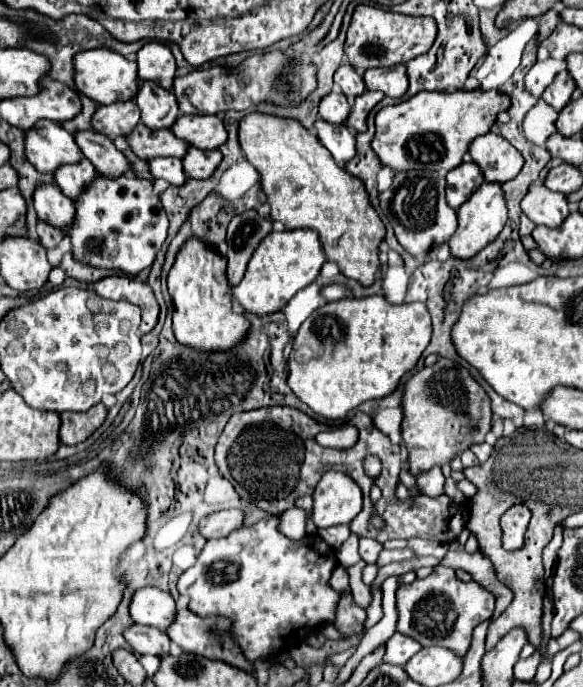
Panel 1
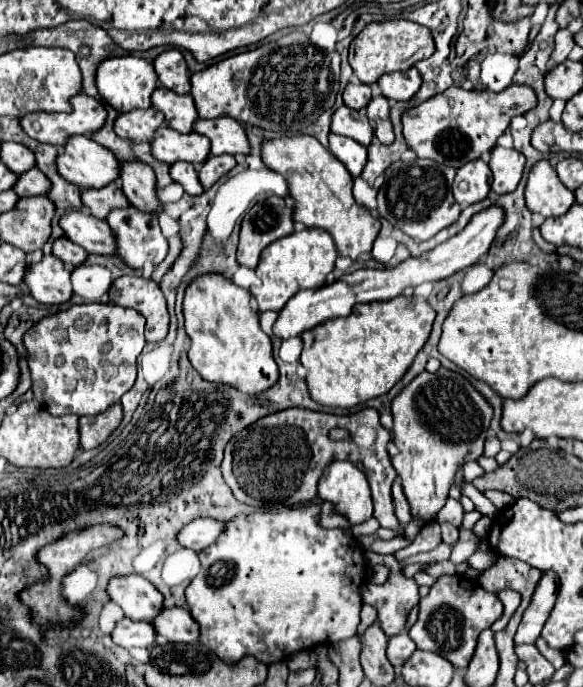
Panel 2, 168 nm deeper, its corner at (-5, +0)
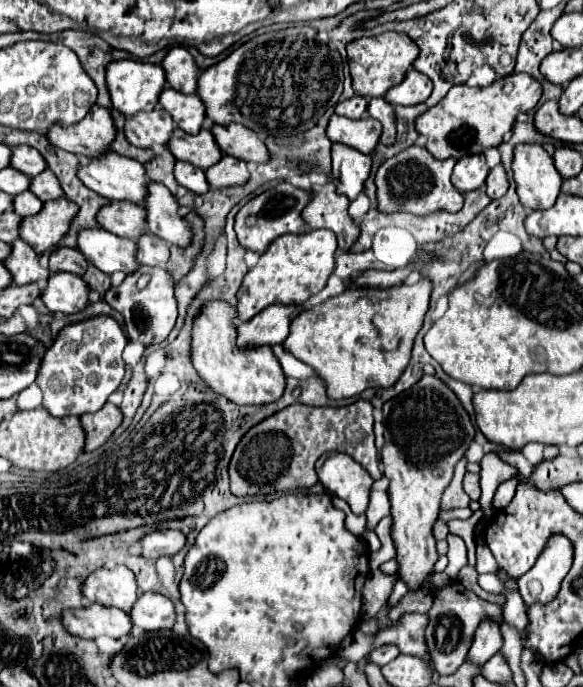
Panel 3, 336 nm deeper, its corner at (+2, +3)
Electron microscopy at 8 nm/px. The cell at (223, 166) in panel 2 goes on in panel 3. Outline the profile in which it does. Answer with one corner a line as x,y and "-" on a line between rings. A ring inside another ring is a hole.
224,154
220,158
220,162
210,166
204,174
206,174
206,180
208,180
210,188
226,188
226,186
244,184
250,176
248,164
240,158
228,156
228,154

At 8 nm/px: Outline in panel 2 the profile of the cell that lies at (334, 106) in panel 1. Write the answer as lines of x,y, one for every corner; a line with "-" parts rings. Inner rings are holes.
347,105
339,107
333,113
331,133
351,137
357,143
361,143
363,147
367,147
373,139
373,129
371,129
371,123
369,123
365,111
355,111
355,109
349,109

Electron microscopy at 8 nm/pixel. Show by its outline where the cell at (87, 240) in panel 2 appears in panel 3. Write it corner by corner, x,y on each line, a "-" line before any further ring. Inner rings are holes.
84,228
78,232
78,250
98,270
112,274
122,270
132,274
136,270
136,242
110,234
104,228

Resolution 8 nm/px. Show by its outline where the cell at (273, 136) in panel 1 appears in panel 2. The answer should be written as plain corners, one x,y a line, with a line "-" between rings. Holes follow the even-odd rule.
297,135
265,141
263,163
287,179
291,197
295,199
295,221
301,221
307,227
325,229
333,237
339,255
349,257
351,261
355,261
361,253
371,251
381,223
371,215
371,211
355,203
351,193
353,177
347,173
345,165
333,157
331,151
325,149
315,137

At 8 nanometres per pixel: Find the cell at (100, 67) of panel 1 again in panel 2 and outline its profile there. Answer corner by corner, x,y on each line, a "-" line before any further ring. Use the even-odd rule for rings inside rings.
111,57
105,59
97,69
97,87
101,97
119,113
131,109
147,109
151,107
151,93
157,89
157,73
153,65
141,57

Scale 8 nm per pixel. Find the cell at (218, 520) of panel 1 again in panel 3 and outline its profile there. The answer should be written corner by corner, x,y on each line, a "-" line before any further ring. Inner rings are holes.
156,530
142,538
140,554
146,558
160,558
160,556
174,556
186,544
186,534
180,530

